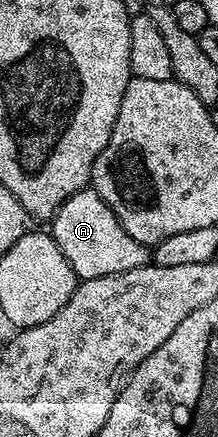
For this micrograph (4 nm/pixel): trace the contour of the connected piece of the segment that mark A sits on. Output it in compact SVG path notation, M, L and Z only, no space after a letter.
M91 188L79 190L60 205L58 212L50 219L52 239L62 248L62 256L74 268L77 279L110 276L114 272L126 272L130 268L149 265L149 247L142 245L114 216L114 212Z

